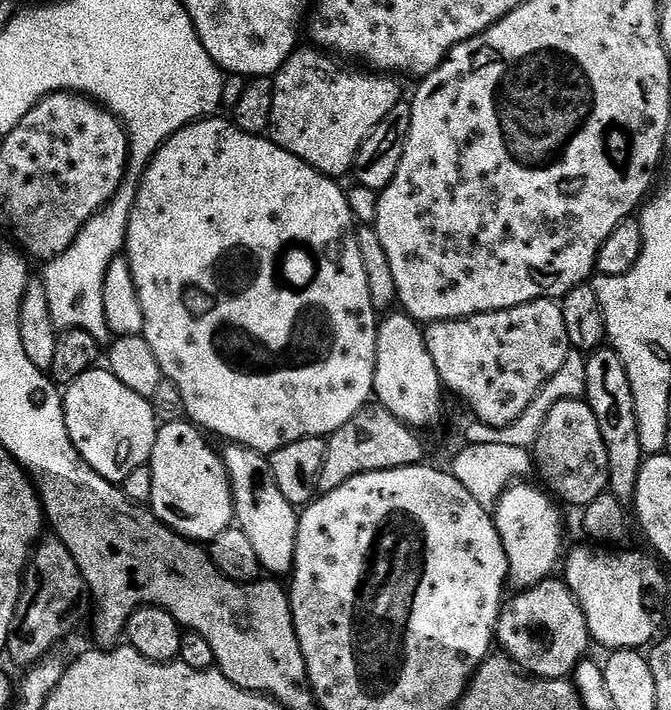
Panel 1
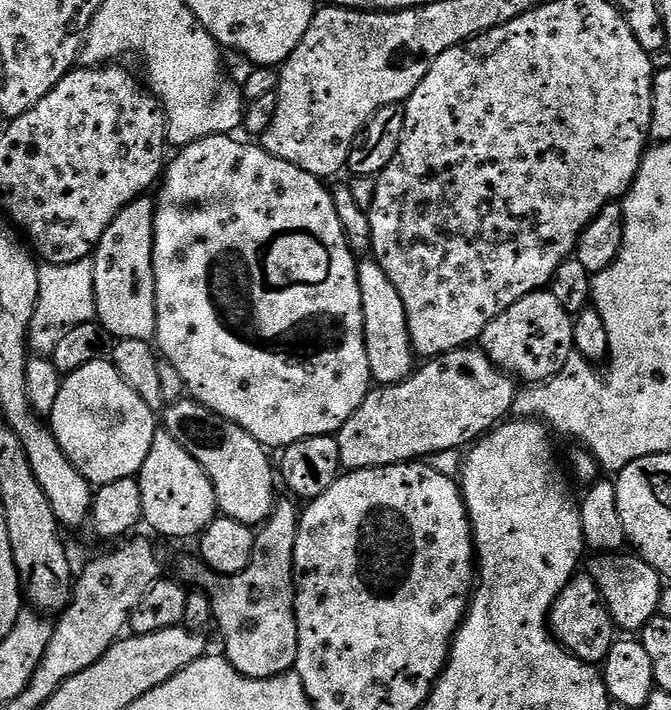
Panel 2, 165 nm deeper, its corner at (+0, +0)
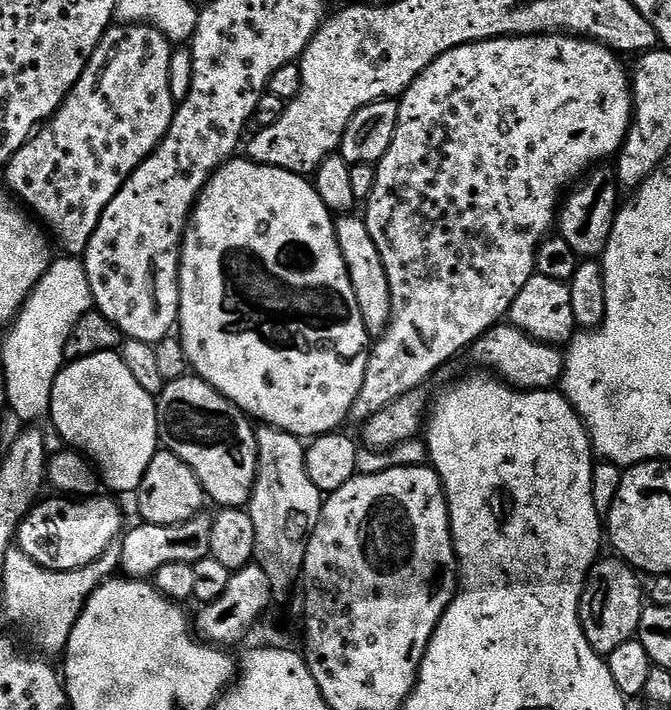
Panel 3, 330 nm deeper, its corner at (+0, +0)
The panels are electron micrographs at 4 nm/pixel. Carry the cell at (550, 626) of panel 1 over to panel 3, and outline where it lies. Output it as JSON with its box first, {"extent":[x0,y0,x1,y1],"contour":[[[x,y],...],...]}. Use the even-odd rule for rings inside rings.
{"extent":[580,559,646,658],"contour":[[[597,559],[588,572],[580,598],[580,621],[586,642],[590,642],[598,655],[606,658],[618,650],[622,642],[630,642],[636,636],[638,622],[646,607],[646,592],[642,584],[640,588],[641,577],[623,560],[604,559]]]}

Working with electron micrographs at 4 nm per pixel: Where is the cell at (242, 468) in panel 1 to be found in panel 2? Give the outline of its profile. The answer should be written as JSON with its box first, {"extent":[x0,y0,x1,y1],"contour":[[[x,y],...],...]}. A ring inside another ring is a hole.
{"extent":[162,398,278,526],"contour":[[[185,398],[165,407],[162,428],[200,463],[202,470],[206,470],[216,491],[217,509],[223,515],[249,526],[263,525],[271,518],[278,503],[278,476],[273,461],[272,464],[268,461],[269,453],[264,445],[246,434],[242,426],[223,420],[197,400]]]}

